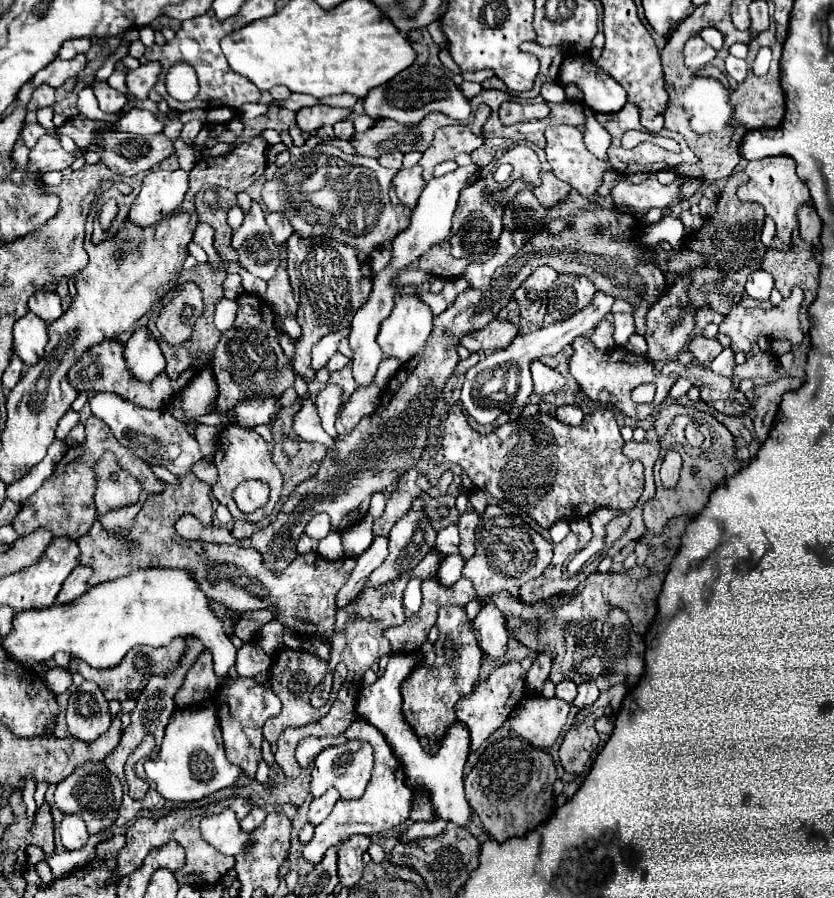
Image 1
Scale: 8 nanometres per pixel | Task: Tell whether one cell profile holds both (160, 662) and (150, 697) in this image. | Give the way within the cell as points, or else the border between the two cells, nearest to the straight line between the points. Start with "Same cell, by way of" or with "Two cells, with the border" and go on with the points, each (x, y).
Two cells, with the border (136, 700), (147, 685), (148, 677), (172, 674), (179, 668), (187, 649), (186, 637)

